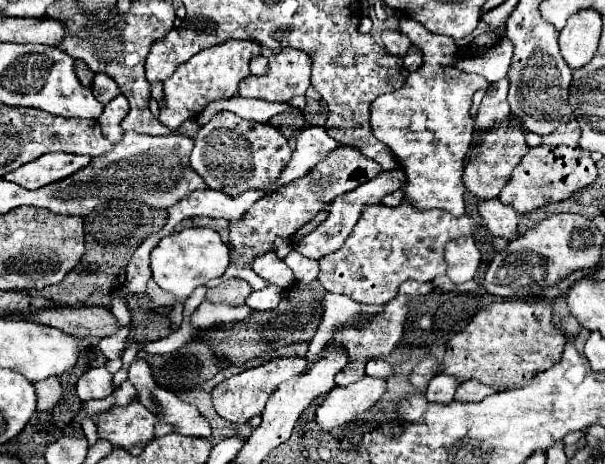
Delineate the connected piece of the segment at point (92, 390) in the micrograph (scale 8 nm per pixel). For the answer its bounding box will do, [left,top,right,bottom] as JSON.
[76,366,114,402]

